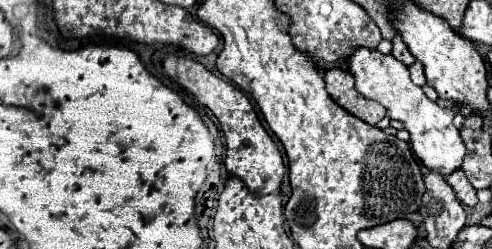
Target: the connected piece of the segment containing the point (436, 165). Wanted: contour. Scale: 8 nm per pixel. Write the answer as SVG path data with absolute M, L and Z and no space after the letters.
M357 48L353 56L349 58L349 70L355 78L355 88L357 92L367 98L375 100L381 106L385 106L387 116L391 120L399 120L403 128L409 132L409 144L415 152L415 156L427 166L431 172L437 174L453 174L455 170L461 168L463 156L465 156L465 146L459 136L459 130L453 126L453 108L441 108L437 102L429 100L425 92L415 86L409 78L409 70L405 64L395 60L393 56L385 56L379 50L369 50L369 48Z

